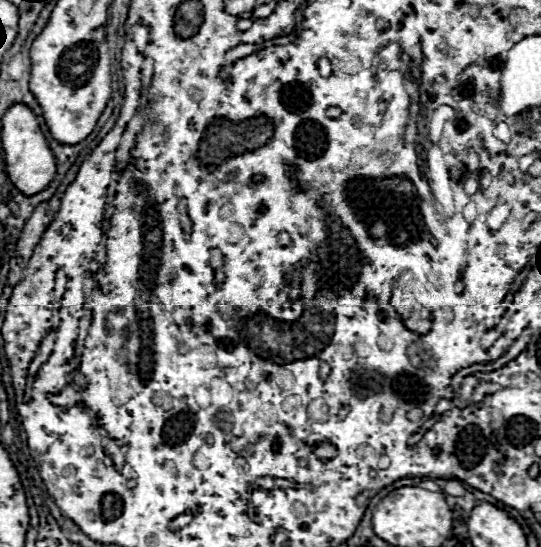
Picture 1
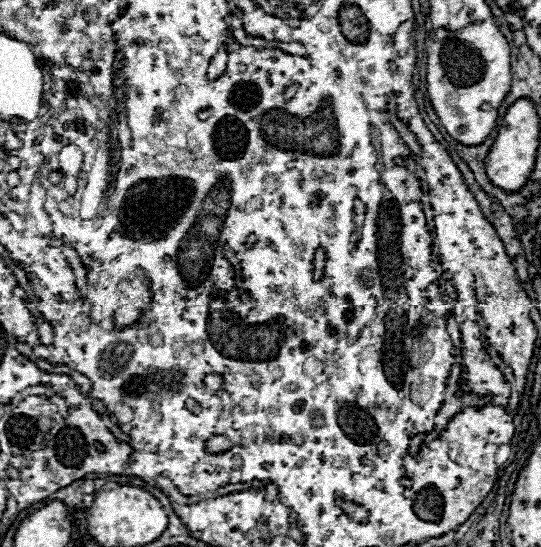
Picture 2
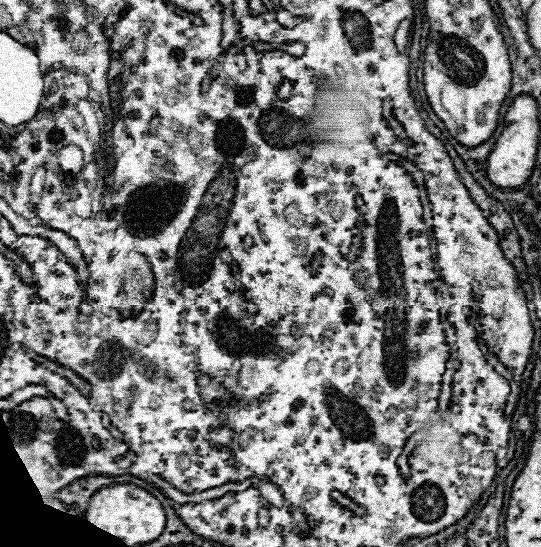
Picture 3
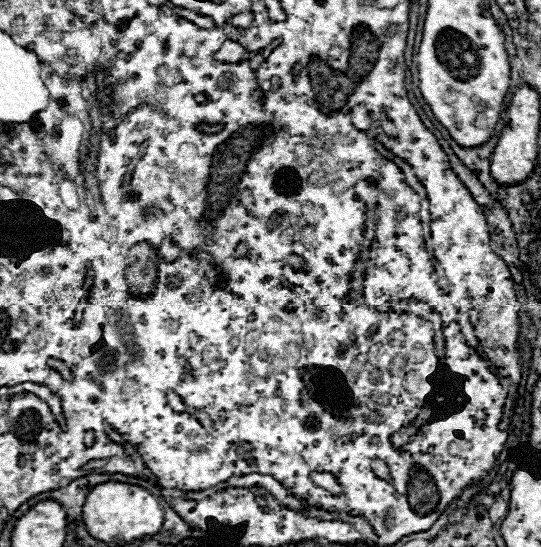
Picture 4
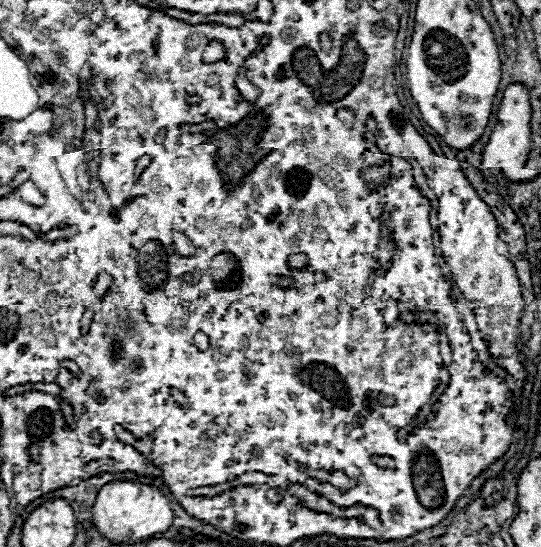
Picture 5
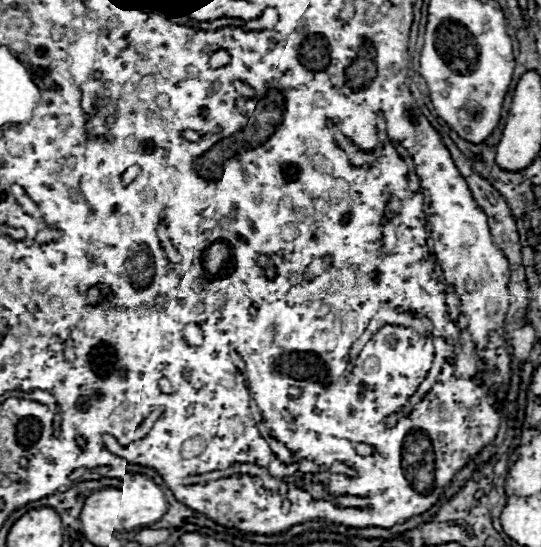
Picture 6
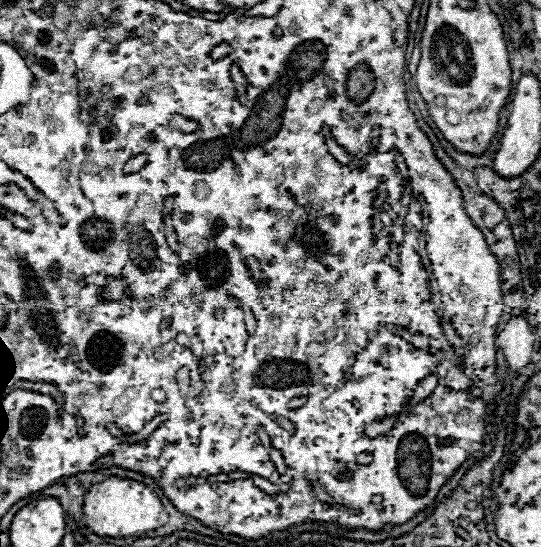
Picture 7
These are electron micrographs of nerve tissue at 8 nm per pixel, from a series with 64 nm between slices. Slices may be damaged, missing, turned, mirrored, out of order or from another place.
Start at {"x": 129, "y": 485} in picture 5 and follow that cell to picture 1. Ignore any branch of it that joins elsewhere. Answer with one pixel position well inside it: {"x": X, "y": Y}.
{"x": 414, "y": 519}

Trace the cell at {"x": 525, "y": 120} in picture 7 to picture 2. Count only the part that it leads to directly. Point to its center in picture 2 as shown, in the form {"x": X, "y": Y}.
{"x": 512, "y": 158}

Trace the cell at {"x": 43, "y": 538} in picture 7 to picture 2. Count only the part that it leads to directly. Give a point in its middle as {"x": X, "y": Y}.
{"x": 47, "y": 532}

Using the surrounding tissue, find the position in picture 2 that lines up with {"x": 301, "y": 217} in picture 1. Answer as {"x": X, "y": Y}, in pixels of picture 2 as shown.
{"x": 239, "y": 217}

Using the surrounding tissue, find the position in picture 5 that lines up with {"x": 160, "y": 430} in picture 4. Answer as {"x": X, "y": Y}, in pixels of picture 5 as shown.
{"x": 170, "y": 430}

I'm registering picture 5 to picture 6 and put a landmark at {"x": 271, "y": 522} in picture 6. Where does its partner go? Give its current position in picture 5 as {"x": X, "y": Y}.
{"x": 278, "y": 531}

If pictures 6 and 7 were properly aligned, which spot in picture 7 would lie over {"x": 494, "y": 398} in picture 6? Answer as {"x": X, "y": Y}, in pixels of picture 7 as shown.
{"x": 491, "y": 407}

